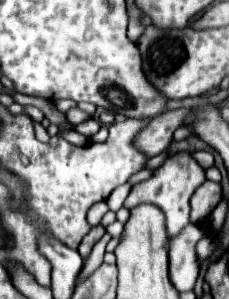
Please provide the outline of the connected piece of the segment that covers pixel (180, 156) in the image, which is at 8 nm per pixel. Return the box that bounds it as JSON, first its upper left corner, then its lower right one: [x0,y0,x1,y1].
[124,152,206,238]

